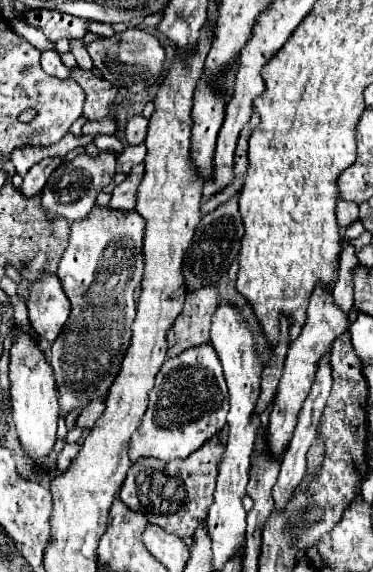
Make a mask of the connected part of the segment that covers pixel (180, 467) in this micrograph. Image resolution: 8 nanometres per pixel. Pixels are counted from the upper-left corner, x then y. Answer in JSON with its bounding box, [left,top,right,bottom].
[118,436,224,538]

